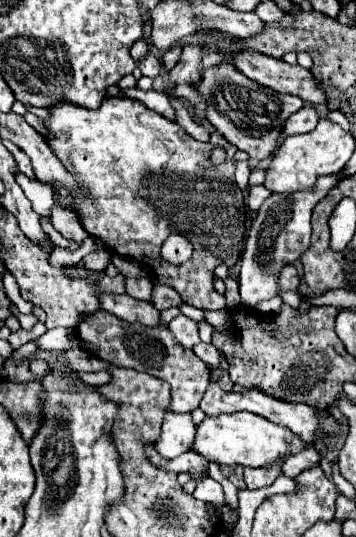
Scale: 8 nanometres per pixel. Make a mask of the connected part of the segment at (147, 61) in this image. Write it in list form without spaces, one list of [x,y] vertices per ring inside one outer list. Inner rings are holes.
[[[149,52],[145,58],[141,58],[137,64],[139,64],[139,68],[141,68],[143,76],[157,78],[157,76],[159,76],[159,72],[161,72],[161,62],[159,62],[159,58],[157,58],[157,56],[153,56],[151,52]]]

